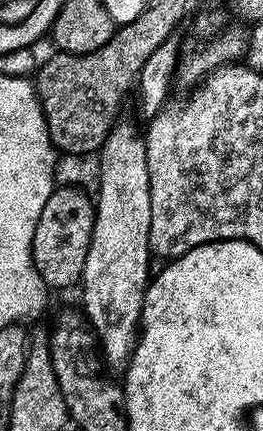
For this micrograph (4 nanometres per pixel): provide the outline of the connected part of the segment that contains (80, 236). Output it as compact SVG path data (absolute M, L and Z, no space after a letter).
M77 191L77 199L57 199L54 193L47 199L33 236L33 265L46 286L65 289L80 282L93 230L94 208L91 199L83 199L83 191Z

